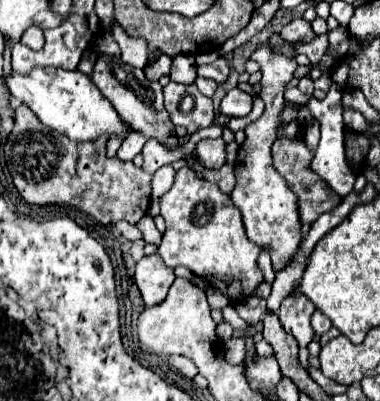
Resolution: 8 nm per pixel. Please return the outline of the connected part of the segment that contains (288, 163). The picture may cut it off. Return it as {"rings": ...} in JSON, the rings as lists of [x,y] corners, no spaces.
{"rings":[[[282,138],[276,140],[272,146],[272,161],[273,166],[277,168],[277,172],[281,172],[281,176],[289,182],[289,188],[299,196],[299,214],[301,214],[301,220],[311,224],[315,222],[323,212],[329,212],[333,210],[341,200],[339,196],[335,196],[335,192],[331,192],[323,180],[319,180],[315,176],[315,172],[311,172],[309,168],[309,162],[311,162],[311,156],[313,152],[306,146],[304,140],[298,140],[296,138],[289,139]]]}

